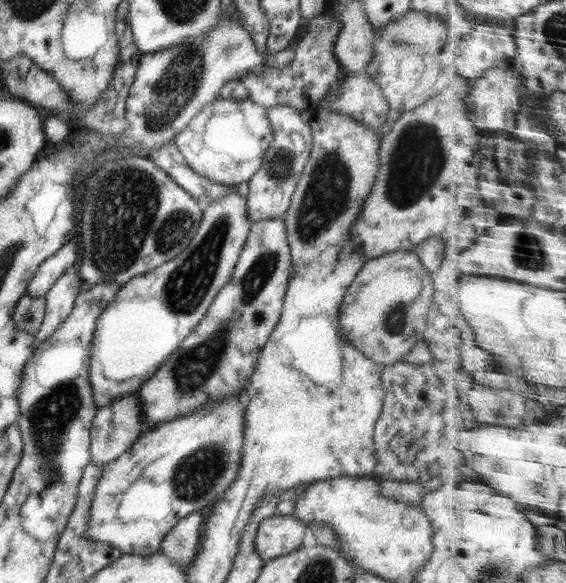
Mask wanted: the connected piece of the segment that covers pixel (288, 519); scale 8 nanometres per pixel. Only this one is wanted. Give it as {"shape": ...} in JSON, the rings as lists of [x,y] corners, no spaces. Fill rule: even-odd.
{"shape":[[[276,514],[265,518],[257,527],[254,547],[265,561],[289,554],[301,546],[307,527],[293,515]]]}

